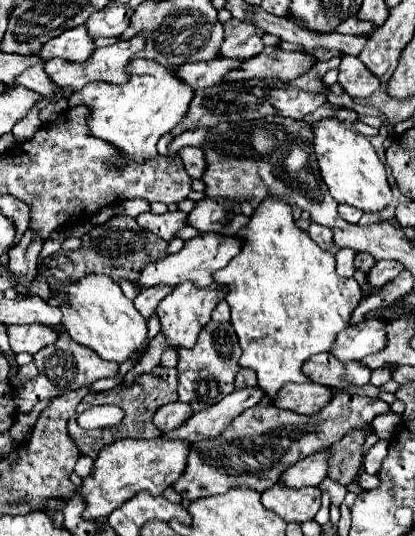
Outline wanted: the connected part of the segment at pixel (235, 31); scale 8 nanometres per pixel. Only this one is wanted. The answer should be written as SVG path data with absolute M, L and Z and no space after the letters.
M228 19L224 23L224 41L218 49L218 57L226 59L250 59L264 49L264 31L252 21Z

